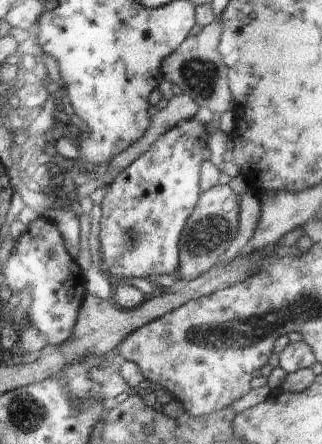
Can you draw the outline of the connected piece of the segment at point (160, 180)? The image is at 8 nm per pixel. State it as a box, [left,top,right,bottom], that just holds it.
[99,118,206,281]

